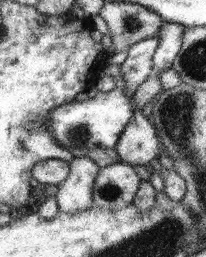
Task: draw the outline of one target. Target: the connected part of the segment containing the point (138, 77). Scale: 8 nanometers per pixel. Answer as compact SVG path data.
M158 37L142 40L128 48L128 57L120 65L120 75L128 83L128 88L135 90L149 76L155 74L152 61L158 45Z

